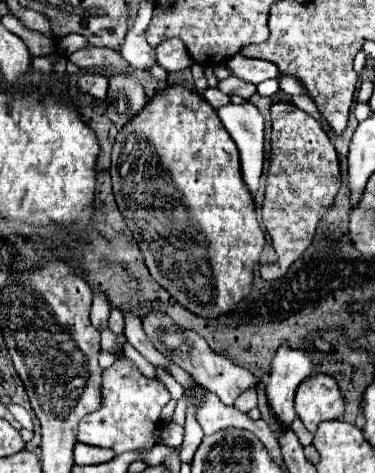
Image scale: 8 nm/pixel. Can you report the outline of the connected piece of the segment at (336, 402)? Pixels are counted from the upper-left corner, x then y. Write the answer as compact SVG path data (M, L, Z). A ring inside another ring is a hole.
M324 373L304 379L296 391L296 413L310 433L314 433L322 421L340 419L344 401L336 381Z

